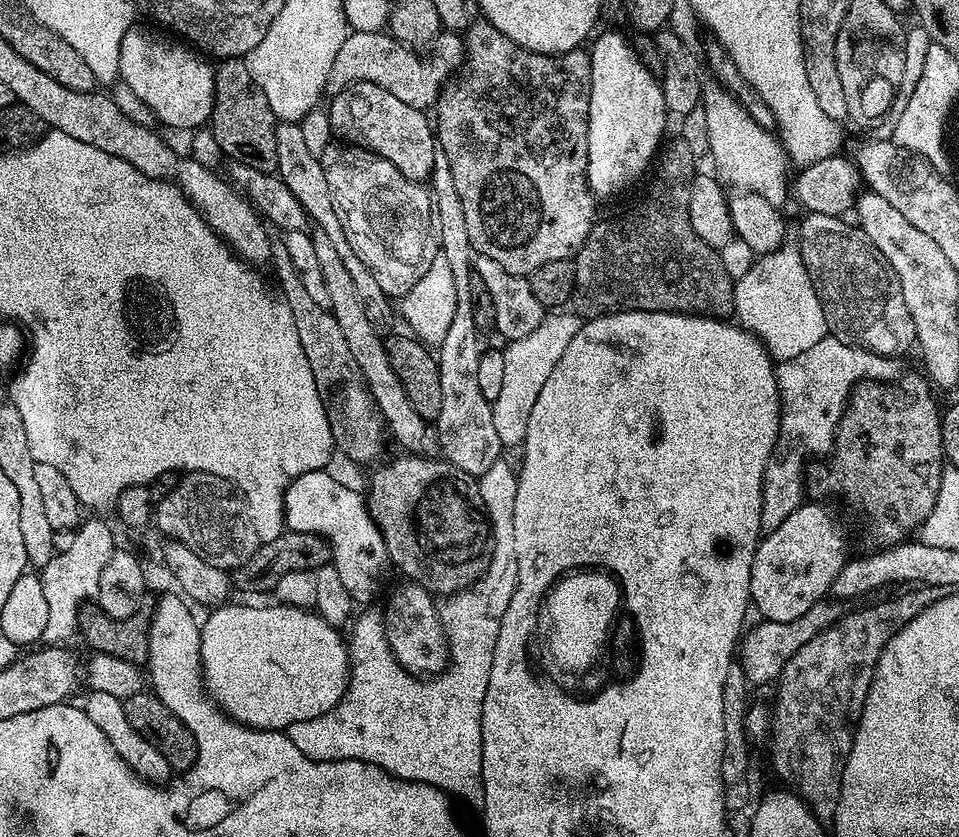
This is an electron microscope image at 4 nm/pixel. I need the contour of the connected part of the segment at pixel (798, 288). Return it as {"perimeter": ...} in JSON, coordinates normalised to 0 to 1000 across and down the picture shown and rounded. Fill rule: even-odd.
{"perimeter":[[[819,289],[786,313],[766,336],[766,379],[773,391],[796,407],[808,431],[831,427],[832,422],[826,421],[826,401],[851,401],[851,382],[855,382],[855,400],[863,399],[860,372],[836,313],[834,295],[831,290]],[[838,382],[847,382],[847,387],[838,392]]]}

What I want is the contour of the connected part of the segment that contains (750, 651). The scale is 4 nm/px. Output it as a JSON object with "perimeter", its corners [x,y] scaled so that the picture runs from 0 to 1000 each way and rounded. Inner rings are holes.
{"perimeter":[[[860,714],[849,719],[849,724],[845,724],[845,729],[840,729],[840,734],[836,734],[836,738],[828,738],[828,743],[807,743],[794,740],[790,748],[779,751],[775,756],[774,768],[770,774],[770,791],[776,797],[781,818],[801,816],[804,818],[806,815],[812,814],[820,791],[824,791],[824,786],[828,786],[828,781],[832,781],[832,777],[836,777],[836,772],[840,772],[840,767],[845,767],[845,762],[849,762],[853,757],[857,757],[857,753],[870,748],[870,743],[879,738],[881,730],[881,723],[877,718],[871,714]]]}

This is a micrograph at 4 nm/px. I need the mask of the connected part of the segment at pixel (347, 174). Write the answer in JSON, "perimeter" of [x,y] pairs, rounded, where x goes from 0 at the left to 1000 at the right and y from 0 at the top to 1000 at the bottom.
{"perimeter":[[[347,170],[333,186],[334,197],[344,221],[344,237],[348,237],[348,256],[361,275],[361,286],[369,296],[369,302],[390,327],[398,346],[407,356],[419,356],[436,338],[436,332],[448,323],[448,313],[457,305],[457,287],[453,281],[453,245],[447,226],[441,219],[423,213],[407,194],[383,182],[374,174],[360,174]]]}

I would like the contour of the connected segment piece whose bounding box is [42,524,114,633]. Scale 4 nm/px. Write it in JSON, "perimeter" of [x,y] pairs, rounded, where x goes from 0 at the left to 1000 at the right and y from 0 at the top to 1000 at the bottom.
{"perimeter":[[[108,626],[101,633],[100,640],[96,636],[78,636],[76,632],[57,632],[56,633],[56,655],[58,663],[54,665],[54,670],[44,681],[44,692],[46,701],[50,704],[50,723],[52,724],[52,734],[55,740],[62,741],[63,750],[67,755],[78,756],[81,750],[81,720],[79,717],[86,717],[90,712],[95,713],[100,705],[100,693],[106,686],[106,676],[111,676],[111,671],[115,669],[119,658],[117,651],[117,631],[113,626]]]}

